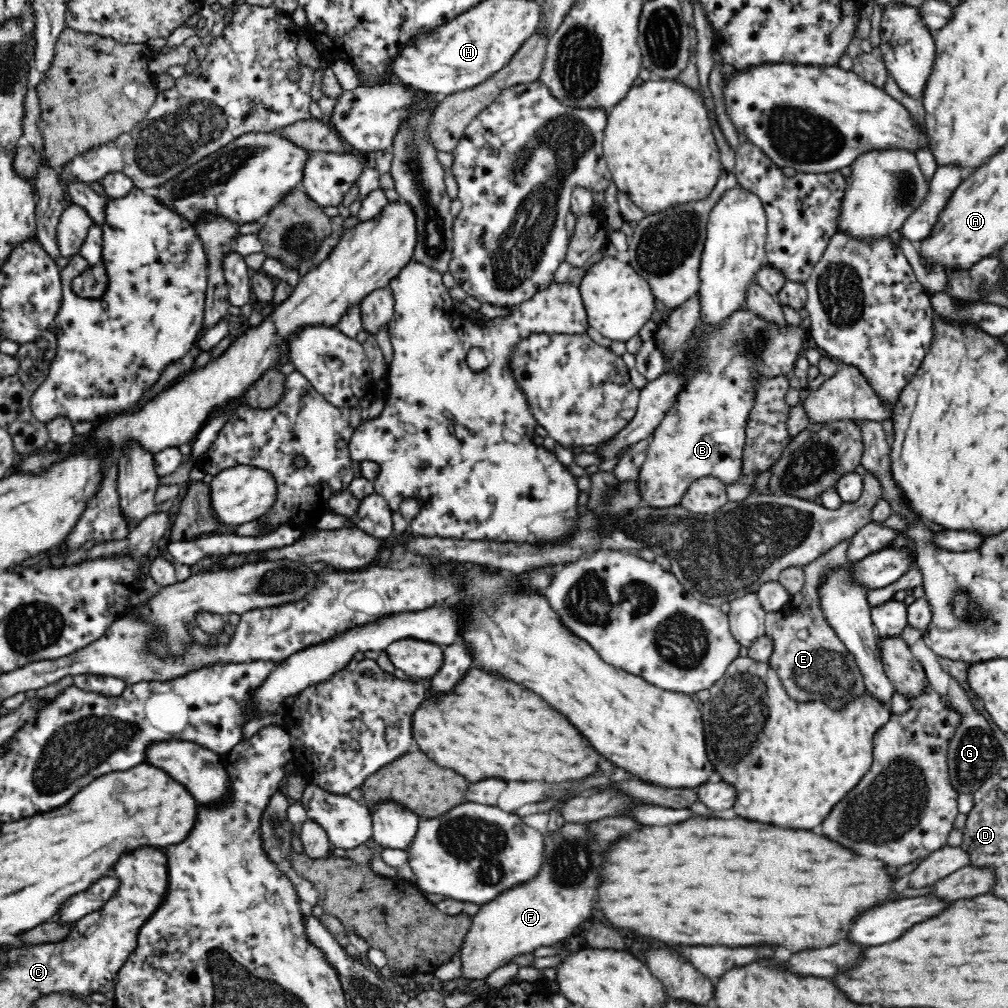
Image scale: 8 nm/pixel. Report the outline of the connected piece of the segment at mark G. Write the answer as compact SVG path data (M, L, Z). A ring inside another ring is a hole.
M950 677L950 695L954 699L954 709L963 717L948 746L948 773L950 785L961 792L976 792L983 781L996 775L1005 762L1000 741L994 735L990 724L975 712L969 698L954 677Z

